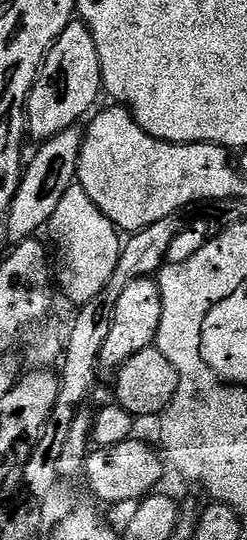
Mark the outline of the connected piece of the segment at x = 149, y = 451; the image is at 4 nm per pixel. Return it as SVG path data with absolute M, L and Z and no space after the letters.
M139 438L118 442L118 446L109 448L97 447L95 450L89 451L84 463L83 479L88 479L89 490L98 499L105 500L108 504L129 503L128 505L131 505L157 491L156 483L164 476L165 464L161 453L157 452L146 441L139 440Z

